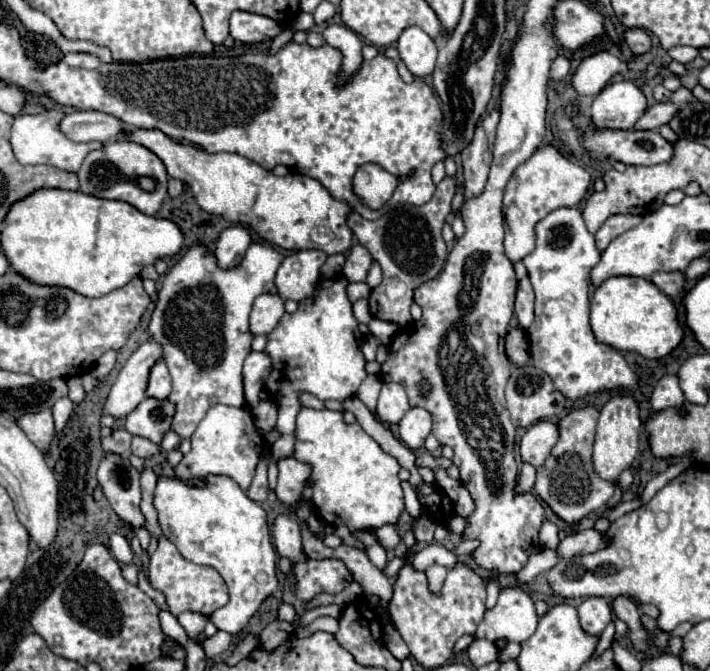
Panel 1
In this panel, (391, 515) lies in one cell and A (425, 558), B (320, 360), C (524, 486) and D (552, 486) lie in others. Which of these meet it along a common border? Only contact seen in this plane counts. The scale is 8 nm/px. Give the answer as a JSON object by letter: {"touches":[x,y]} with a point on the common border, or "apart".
{"A":"apart","B":{"touches":[294,431]},"C":"apart","D":"apart"}

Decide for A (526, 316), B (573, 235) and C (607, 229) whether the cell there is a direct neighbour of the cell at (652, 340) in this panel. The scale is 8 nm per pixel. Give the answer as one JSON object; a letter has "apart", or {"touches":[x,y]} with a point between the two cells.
{"A":"apart","B":{"touches":[594,334]},"C":"apart"}

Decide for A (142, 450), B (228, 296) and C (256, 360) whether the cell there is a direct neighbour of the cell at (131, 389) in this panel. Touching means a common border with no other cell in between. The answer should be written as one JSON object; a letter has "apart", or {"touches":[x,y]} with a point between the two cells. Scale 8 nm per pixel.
{"A":"apart","B":{"touches":[159,346]},"C":"apart"}

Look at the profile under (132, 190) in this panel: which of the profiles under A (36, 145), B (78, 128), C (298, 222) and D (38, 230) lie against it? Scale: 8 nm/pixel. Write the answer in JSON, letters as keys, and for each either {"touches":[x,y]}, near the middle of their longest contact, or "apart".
{"A":{"touches":[88,153]},"B":{"touches":[113,139]},"C":{"touches":[150,151]},"D":{"touches":[119,200]}}

